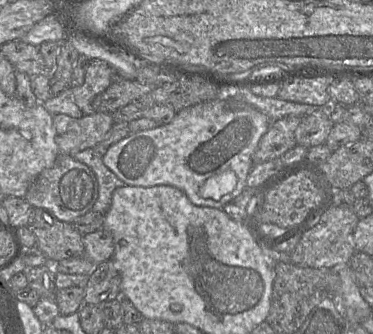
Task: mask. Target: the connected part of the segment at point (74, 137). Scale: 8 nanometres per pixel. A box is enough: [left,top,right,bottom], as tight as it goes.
[52,112,114,157]

